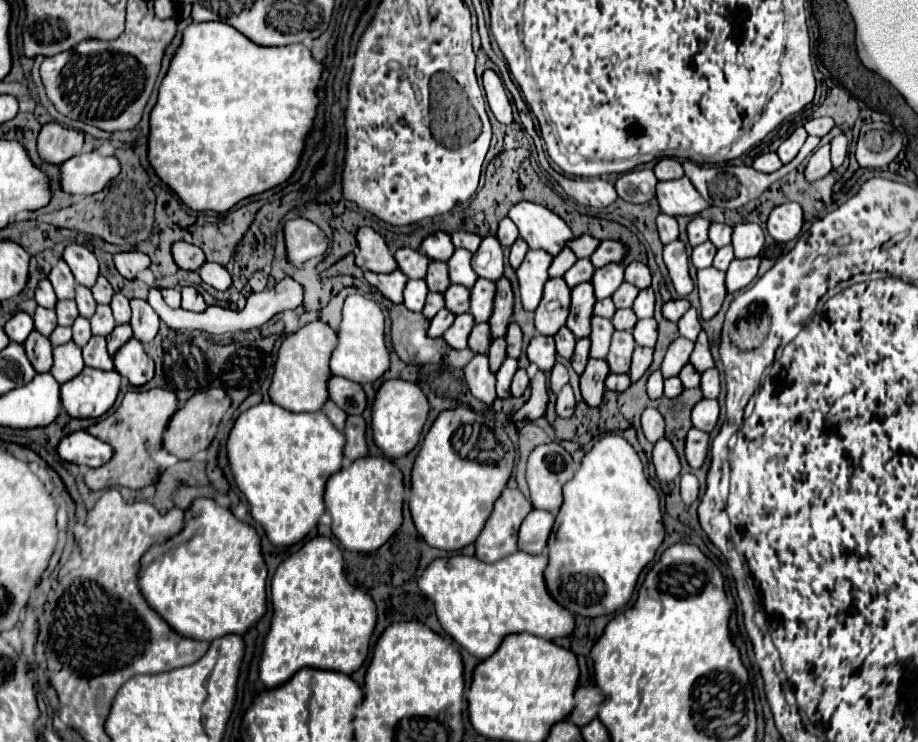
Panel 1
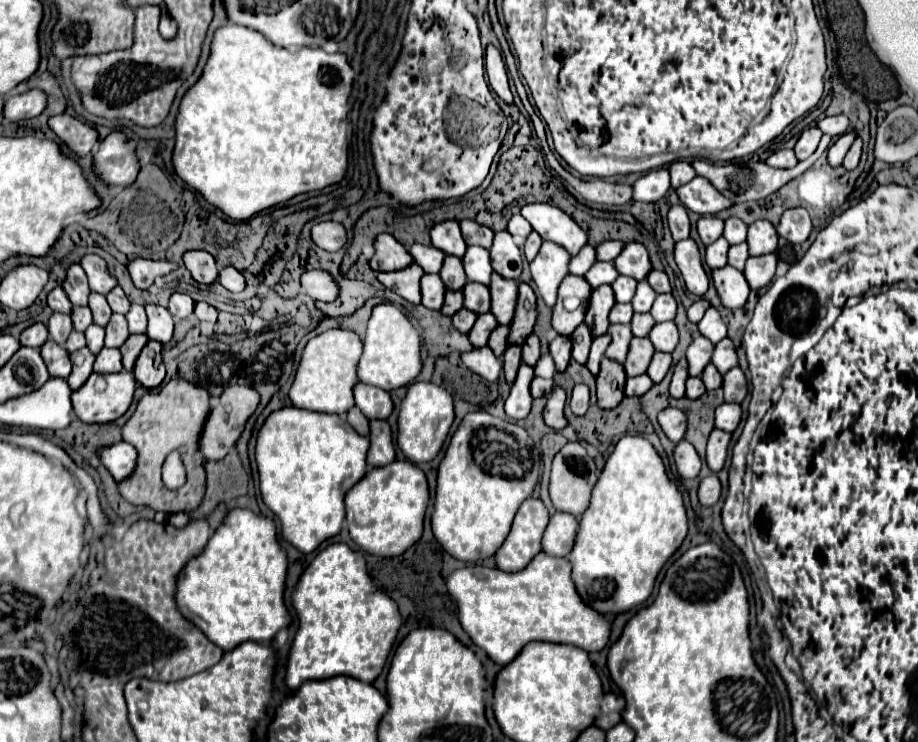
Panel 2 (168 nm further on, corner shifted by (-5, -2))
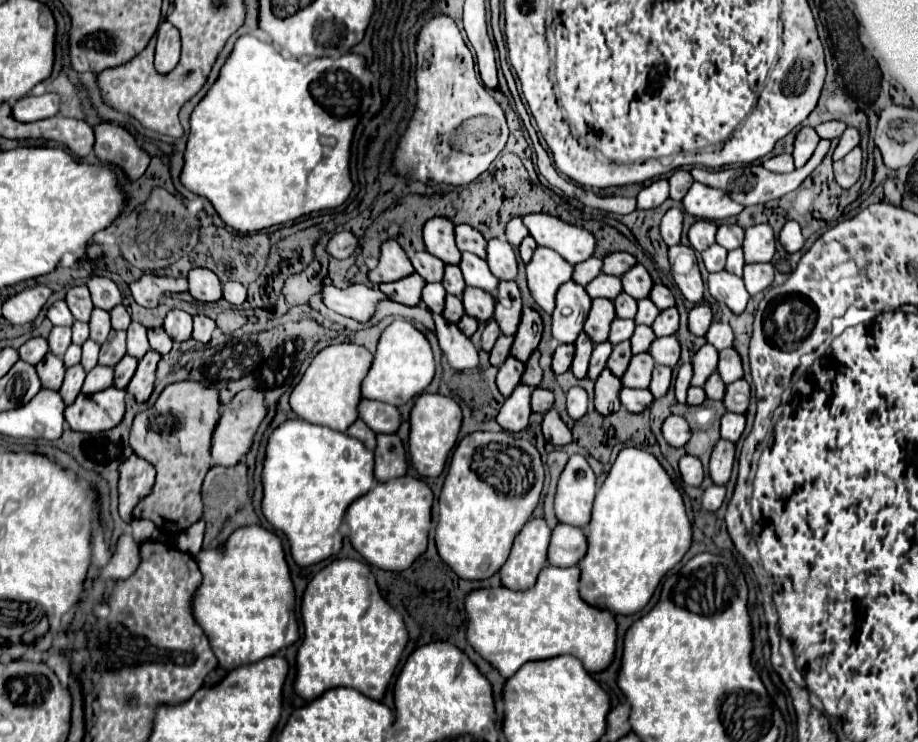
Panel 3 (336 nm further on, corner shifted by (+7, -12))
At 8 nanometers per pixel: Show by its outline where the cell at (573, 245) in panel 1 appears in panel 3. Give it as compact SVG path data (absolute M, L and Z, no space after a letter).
M612 253L604 259L604 273L622 277L626 271L630 271L636 265L636 257L630 253Z

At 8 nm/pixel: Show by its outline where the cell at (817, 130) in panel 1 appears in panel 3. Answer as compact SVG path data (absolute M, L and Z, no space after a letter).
M826 121L816 127L816 131L822 139L836 139L844 133L844 129L846 129L846 125L842 121Z

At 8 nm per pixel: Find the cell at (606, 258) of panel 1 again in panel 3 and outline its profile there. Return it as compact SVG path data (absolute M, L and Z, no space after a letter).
M636 265L636 269L630 269L624 277L624 291L628 295L632 295L634 299L644 299L648 297L648 291L652 291L652 277L650 273L644 269L644 265Z

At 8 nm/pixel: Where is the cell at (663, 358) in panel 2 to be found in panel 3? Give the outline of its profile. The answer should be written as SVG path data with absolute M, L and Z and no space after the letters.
M656 365L654 373L652 373L652 383L650 383L650 391L656 399L664 397L670 389L670 381L672 381L672 369L664 367L664 365Z

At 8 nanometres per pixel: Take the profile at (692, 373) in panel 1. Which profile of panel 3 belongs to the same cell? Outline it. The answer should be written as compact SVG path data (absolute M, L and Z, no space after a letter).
M712 373L710 379L704 385L704 391L706 391L708 399L724 399L724 389L726 389L726 385L724 385L724 381L718 373Z

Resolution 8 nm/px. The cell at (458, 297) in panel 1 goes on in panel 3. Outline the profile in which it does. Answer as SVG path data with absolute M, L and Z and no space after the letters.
M466 287L462 301L464 301L466 315L478 319L480 323L492 319L494 305L496 305L496 299L494 299L492 293L486 293L486 291L478 289L478 287Z

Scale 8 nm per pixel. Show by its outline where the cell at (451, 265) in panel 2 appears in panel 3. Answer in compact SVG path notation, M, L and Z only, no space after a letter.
M446 265L446 273L444 273L444 281L442 283L444 283L448 293L452 293L456 297L462 297L466 283L464 283L464 277L462 277L458 265Z

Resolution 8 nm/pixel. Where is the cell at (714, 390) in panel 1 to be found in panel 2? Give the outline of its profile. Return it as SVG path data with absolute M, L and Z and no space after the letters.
M734 367L722 377L722 389L724 389L724 401L726 403L742 403L746 397L746 377L744 373Z

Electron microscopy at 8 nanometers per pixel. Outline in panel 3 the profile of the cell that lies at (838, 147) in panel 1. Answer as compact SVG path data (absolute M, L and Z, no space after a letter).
M854 147L844 159L834 163L834 177L842 189L850 189L862 175L862 149Z

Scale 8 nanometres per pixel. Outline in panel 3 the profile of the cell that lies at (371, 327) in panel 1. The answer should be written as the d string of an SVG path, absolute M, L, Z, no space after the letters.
M398 319L390 327L386 327L386 331L378 341L378 351L364 379L362 395L366 399L376 399L400 407L410 399L418 397L434 379L434 373L436 373L436 361L434 361L430 341L410 321Z

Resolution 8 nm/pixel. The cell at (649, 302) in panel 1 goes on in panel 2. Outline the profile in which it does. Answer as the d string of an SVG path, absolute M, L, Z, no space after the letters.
M658 295L650 313L654 315L654 321L672 321L676 315L674 297L672 295Z

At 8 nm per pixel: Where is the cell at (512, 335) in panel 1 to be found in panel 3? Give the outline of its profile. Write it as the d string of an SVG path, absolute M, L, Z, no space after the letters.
M534 351L534 353L530 355L530 359L528 359L526 371L524 371L524 375L522 375L522 383L524 383L524 385L530 385L530 387L538 387L538 385L540 385L540 381L542 381L542 367L540 367L538 359L540 359L540 353Z

